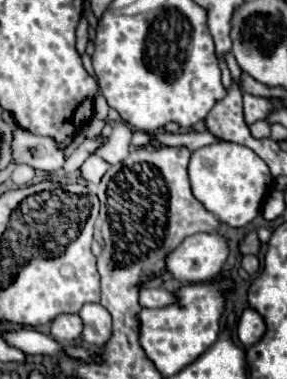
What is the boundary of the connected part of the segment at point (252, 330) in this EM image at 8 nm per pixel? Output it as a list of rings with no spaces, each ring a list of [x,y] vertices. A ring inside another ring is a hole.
[[[245,309],[241,319],[239,319],[239,329],[237,329],[237,335],[239,335],[239,341],[245,345],[245,347],[251,347],[255,345],[265,333],[265,321],[263,317],[255,311],[255,309]]]

